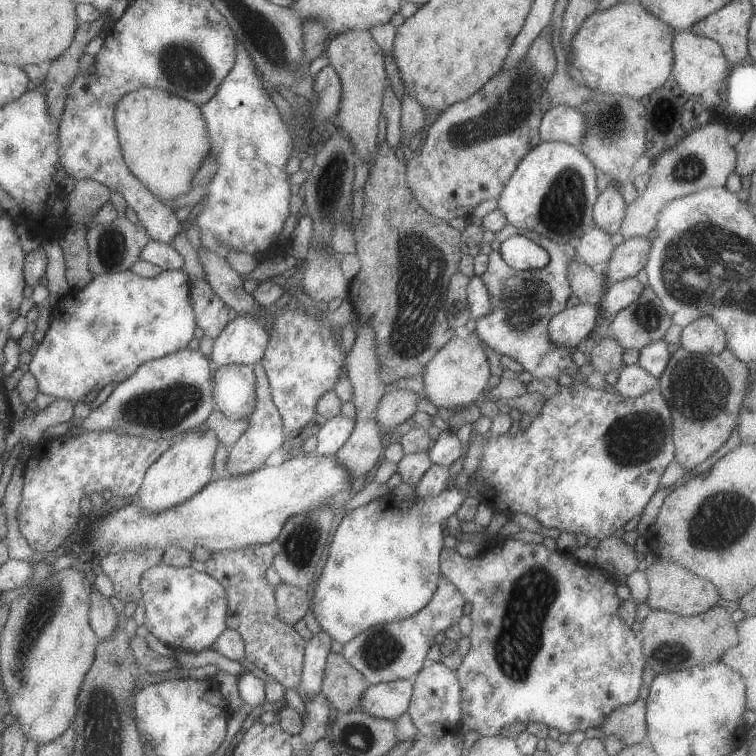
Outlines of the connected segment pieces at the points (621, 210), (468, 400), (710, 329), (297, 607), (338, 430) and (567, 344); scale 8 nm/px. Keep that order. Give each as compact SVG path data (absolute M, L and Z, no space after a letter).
M611 182L599 194L593 207L594 225L604 230L610 236L618 233L625 218L626 208L627 205L620 190Z
M477 332L466 338L454 336L426 366L425 374L421 379L421 393L443 415L455 410L468 408L476 403L481 395L487 392L490 380L491 367L485 354L486 344L479 338Z
M703 315L683 328L678 347L688 353L716 355L727 348L727 335L714 318Z
M280 583L275 588L277 618L286 625L294 627L295 624L302 623L311 603L312 601L308 600L307 592L300 588L285 583Z
M339 414L335 418L328 419L320 430L313 431L318 439L314 454L318 457L334 458L354 430L355 420L345 415Z
M580 303L556 314L549 323L548 337L556 347L576 349L580 342L592 338L603 316L599 306Z

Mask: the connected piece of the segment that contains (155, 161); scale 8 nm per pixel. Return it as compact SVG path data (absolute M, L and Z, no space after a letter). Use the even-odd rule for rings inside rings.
M141 87L120 99L114 114L123 160L132 175L160 200L168 202L174 197L187 194L196 172L209 154L209 137L200 107L159 87Z

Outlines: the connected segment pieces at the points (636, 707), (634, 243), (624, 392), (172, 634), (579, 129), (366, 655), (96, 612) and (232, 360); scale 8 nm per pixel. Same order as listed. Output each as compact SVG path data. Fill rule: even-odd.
M639 698L636 703L614 710L599 728L605 737L616 736L627 746L644 744L647 737L646 714L646 701Z
M650 237L626 239L620 246L616 246L611 260L605 266L606 286L629 277L636 277L638 272L646 267L650 252Z
M635 360L622 368L618 381L614 384L617 393L624 397L640 397L646 392L660 387L659 380L649 376Z
M161 563L144 572L141 592L146 627L163 644L175 650L198 653L212 649L218 636L228 629L228 600L225 589L205 571Z
M556 106L548 109L539 127L541 143L561 141L579 148L585 135L585 120L582 112L574 108Z
M442 576L432 601L417 614L402 621L375 625L364 630L358 637L344 643L341 654L364 676L369 685L388 683L397 679L413 680L429 663L427 654L435 642L436 635L445 632L463 617L465 603L462 594Z
M88 582L89 588L89 624L92 631L99 639L106 639L119 627L118 613L92 582Z
M238 315L214 340L210 356L218 367L223 365L256 365L266 351L269 334L257 319Z

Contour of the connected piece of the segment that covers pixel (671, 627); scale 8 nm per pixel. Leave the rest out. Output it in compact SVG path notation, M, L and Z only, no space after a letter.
M713 607L697 616L681 616L652 609L643 620L640 640L645 662L656 675L660 675L720 662L721 655L728 648L737 646L739 635L737 624L726 608Z

